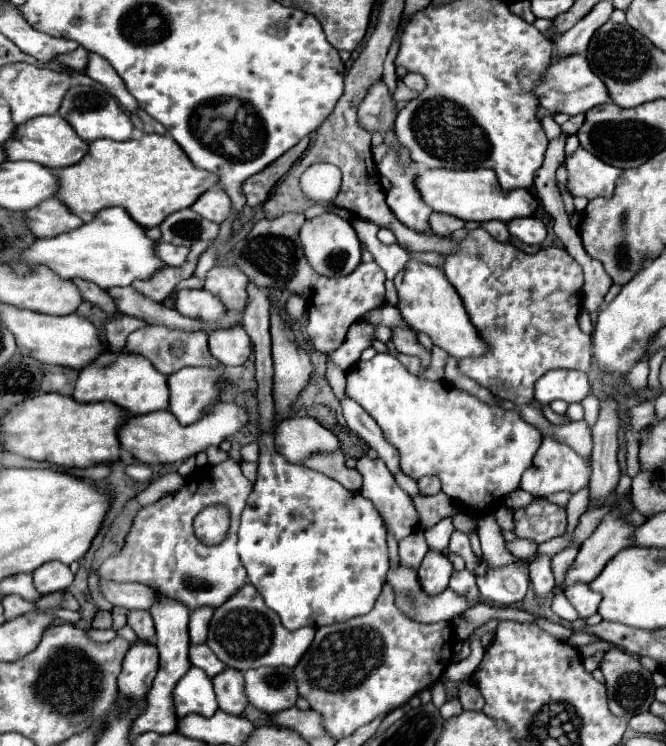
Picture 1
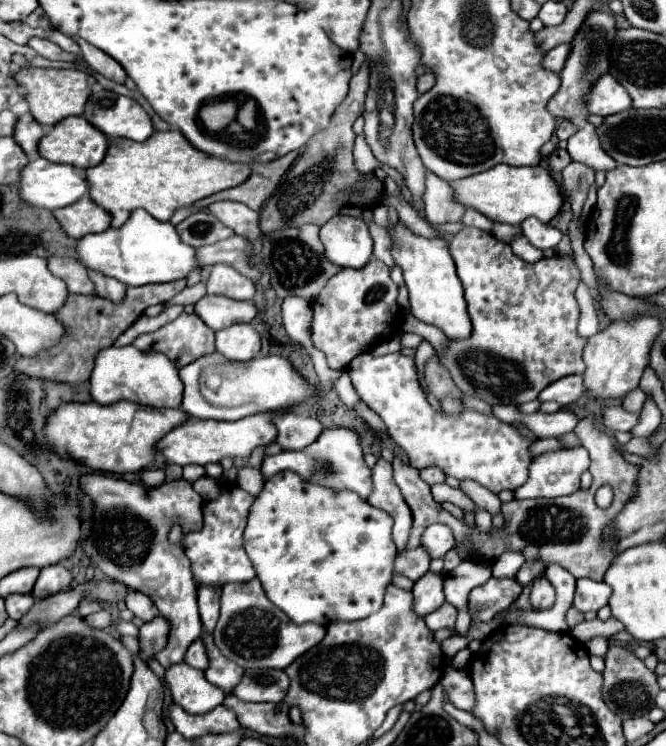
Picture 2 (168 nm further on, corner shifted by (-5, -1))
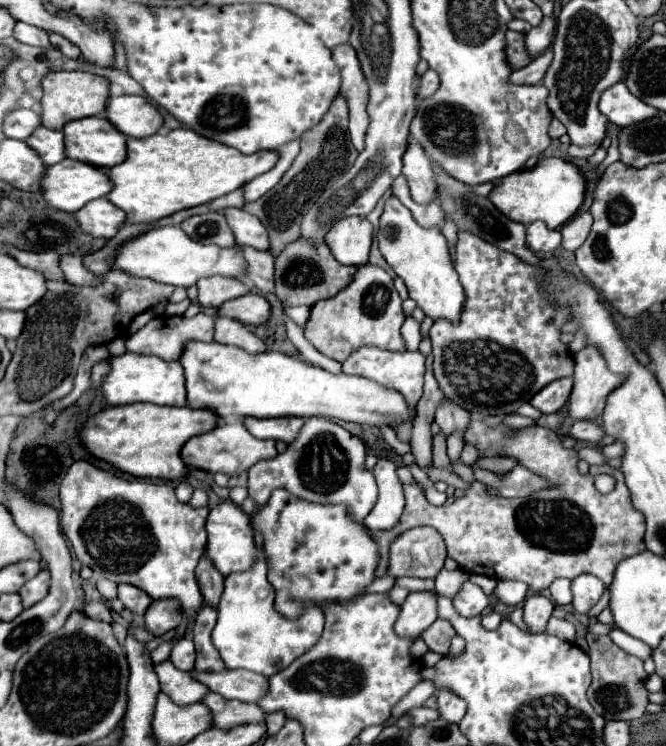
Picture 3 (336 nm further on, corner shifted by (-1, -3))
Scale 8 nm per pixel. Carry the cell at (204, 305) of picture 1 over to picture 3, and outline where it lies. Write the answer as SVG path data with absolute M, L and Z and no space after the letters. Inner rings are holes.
M249 293L231 299L219 307L219 317L237 319L243 325L261 325L269 319L269 313L271 313L269 301L259 293Z

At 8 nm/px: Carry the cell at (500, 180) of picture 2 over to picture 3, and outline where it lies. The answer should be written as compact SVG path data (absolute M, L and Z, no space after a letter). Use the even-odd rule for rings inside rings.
M541 159L533 169L521 169L509 177L493 181L493 189L487 195L489 201L509 219L529 225L533 221L543 221L549 229L559 229L567 223L583 203L585 179L579 169L563 159Z

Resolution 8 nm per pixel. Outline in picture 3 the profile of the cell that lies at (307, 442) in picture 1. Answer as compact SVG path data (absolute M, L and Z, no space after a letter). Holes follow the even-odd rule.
M247 417L245 427L249 433L253 433L259 439L275 439L283 443L293 443L297 439L297 433L305 425L305 419L301 417L277 417L277 419L255 419Z

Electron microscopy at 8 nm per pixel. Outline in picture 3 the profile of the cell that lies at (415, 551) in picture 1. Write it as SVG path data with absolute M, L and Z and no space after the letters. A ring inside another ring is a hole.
M383 575L383 577L379 577L379 579L375 579L373 581L373 585L369 587L369 593L381 593L381 591L391 591L391 587L395 585L395 577L393 575Z

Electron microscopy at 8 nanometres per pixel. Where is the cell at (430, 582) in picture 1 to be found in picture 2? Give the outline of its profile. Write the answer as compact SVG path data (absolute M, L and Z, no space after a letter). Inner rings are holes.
M425 573L419 581L415 581L413 587L413 611L419 617L425 617L433 613L437 607L445 603L443 595L443 575L435 573Z

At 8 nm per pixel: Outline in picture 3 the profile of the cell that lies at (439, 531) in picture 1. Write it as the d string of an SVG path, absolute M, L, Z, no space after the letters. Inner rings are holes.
M413 527L391 545L389 575L435 577L443 569L445 541L433 527Z

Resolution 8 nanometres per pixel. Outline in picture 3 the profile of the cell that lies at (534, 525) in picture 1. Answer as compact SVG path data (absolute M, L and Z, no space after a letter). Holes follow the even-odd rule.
M471 411L471 421L465 431L465 441L479 445L479 449L483 449L485 453L489 451L489 455L503 453L507 457L515 457L519 461L519 465L531 467L535 473L541 473L545 479L549 479L557 487L553 487L549 491L533 493L525 499L503 499L503 497L489 497L485 493L485 485L475 481L467 489L463 499L457 499L453 505L435 507L425 499L425 495L417 483L405 483L403 485L405 511L403 511L399 525L391 531L371 531L373 539L379 543L379 551L381 551L381 561L377 565L377 577L383 577L387 573L391 543L407 529L413 529L419 525L429 525L429 527L435 527L443 535L445 545L447 545L447 555L451 559L455 559L465 573L479 573L479 575L487 575L493 579L523 581L533 593L545 591L553 583L553 579L557 579L557 577L575 579L581 573L595 575L605 585L611 585L613 571L619 565L619 561L623 561L625 557L631 557L633 553L641 553L645 549L645 543L643 543L645 517L641 511L637 511L633 507L633 499L631 499L631 493L625 485L623 473L619 469L613 469L609 463L603 463L603 465L591 465L587 475L579 475L577 451L565 449L557 437L557 433L553 433L551 429L539 427L539 425L525 427L525 429L513 429L505 423L501 423L497 427L489 427L485 423L485 419L487 419L485 413ZM597 473L613 475L617 479L617 487L607 495L597 493L597 489L593 485L593 475L597 475Z

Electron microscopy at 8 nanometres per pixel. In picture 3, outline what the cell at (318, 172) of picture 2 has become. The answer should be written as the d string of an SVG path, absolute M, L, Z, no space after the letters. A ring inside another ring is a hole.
M339 95L331 103L331 109L321 119L321 123L309 129L309 133L303 133L301 151L297 159L293 161L291 169L281 177L281 181L269 193L265 193L257 201L247 203L243 207L247 213L255 215L269 231L269 243L271 243L269 253L271 255L281 253L281 249L289 241L295 241L301 235L301 221L303 221L303 215L309 211L309 203L315 203L325 183L339 177L341 173L347 173L353 161L357 159L357 151L353 149L351 139L349 139L347 121L349 121L349 107L347 107L345 97Z

